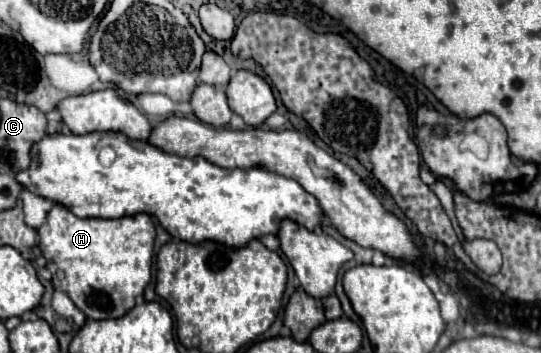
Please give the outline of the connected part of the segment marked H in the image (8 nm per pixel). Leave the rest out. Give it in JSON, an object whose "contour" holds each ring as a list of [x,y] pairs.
{"contour":[[[56,204],[38,228],[38,248],[46,258],[46,268],[52,272],[54,288],[66,292],[86,318],[120,318],[134,308],[136,298],[150,282],[152,228],[148,214],[122,216],[118,220],[78,218],[68,208]]]}

